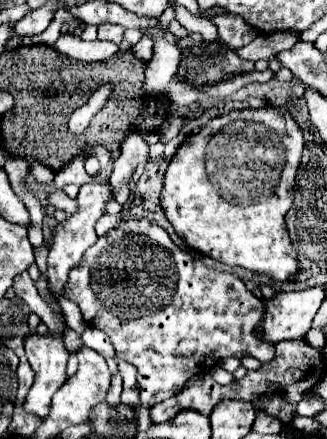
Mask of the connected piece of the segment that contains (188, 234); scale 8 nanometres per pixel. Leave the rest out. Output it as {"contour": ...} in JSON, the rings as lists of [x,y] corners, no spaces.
{"contour":[[[265,106],[265,108],[247,108],[247,110],[231,110],[231,114],[223,114],[213,118],[207,126],[201,128],[199,134],[195,134],[189,142],[185,142],[177,154],[173,156],[173,160],[169,162],[169,168],[165,172],[165,182],[163,182],[163,190],[161,190],[161,206],[163,212],[167,216],[167,220],[173,224],[175,232],[179,238],[183,238],[193,250],[211,256],[223,264],[229,266],[243,266],[249,268],[253,272],[261,272],[261,274],[269,274],[275,280],[291,280],[293,274],[299,268],[297,256],[295,256],[295,248],[291,244],[289,232],[285,228],[285,214],[289,212],[291,204],[293,204],[293,186],[295,186],[295,174],[297,168],[301,164],[301,150],[303,150],[303,132],[299,128],[299,124],[293,120],[293,116],[289,114],[289,110],[285,106],[281,108],[273,108],[273,106]]]}

